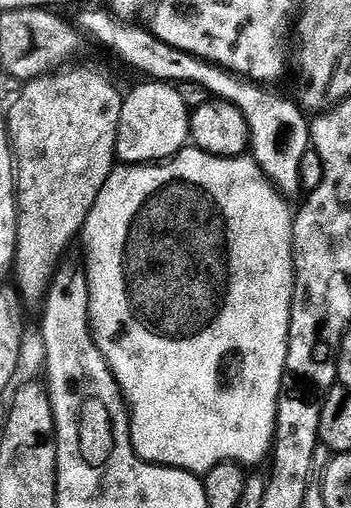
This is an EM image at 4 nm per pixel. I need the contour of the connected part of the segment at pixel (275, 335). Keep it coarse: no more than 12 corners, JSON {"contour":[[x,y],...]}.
{"contour":[[252,156],[114,168],[83,228],[144,461],[270,456],[295,213]]}

